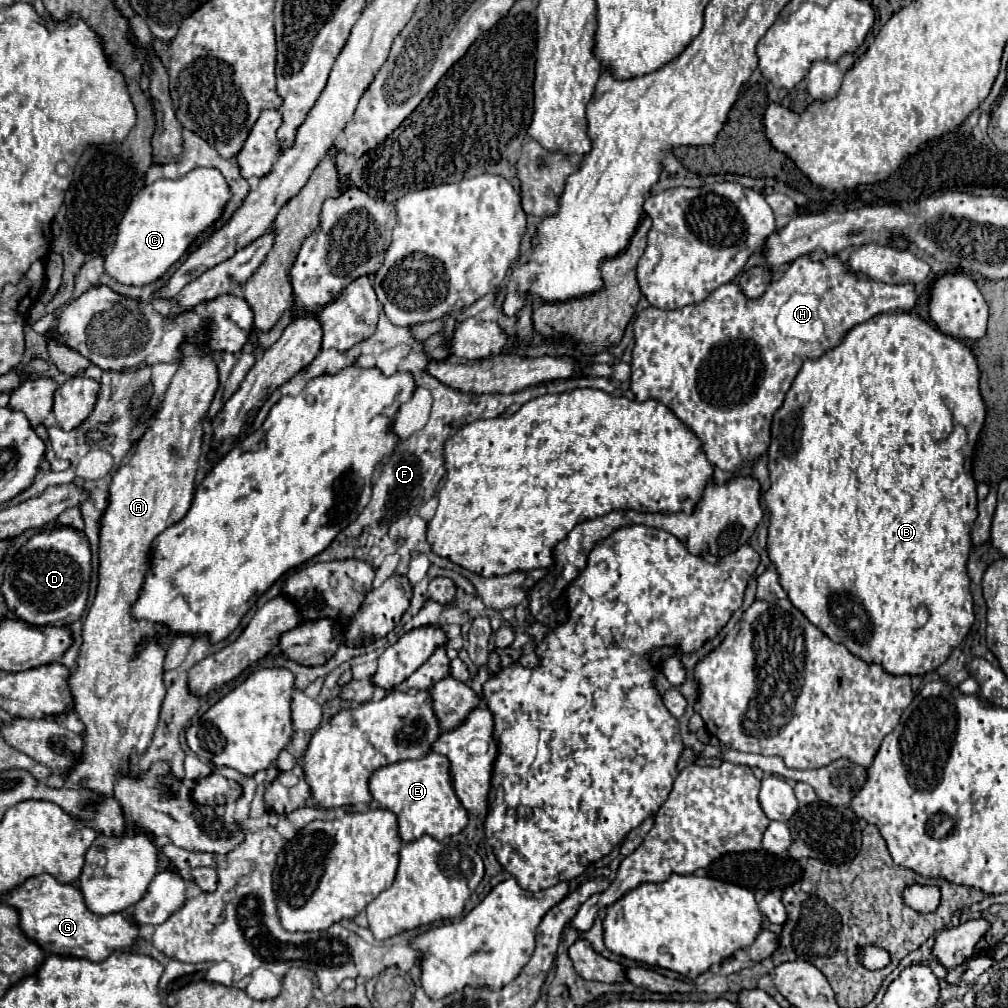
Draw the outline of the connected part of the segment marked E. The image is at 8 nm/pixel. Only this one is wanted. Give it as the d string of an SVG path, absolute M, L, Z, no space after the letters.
M430 753L416 761L406 759L406 761L398 761L398 763L380 767L370 779L370 793L372 793L370 809L390 809L396 813L398 823L400 823L400 837L404 843L416 841L424 833L442 841L444 837L458 835L468 825L468 811L460 805L456 791L452 789L452 775L448 773L448 759L440 757L440 753Z

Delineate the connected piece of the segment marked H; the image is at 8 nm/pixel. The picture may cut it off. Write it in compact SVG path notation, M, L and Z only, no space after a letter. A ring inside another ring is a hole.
M800 257L794 263L790 263L786 273L778 281L774 281L768 287L768 291L758 299L748 299L742 295L742 291L736 283L726 283L726 285L720 285L718 289L714 289L708 295L708 299L704 299L702 303L696 303L696 305L686 305L682 309L672 309L672 311L664 311L664 309L656 309L656 307L648 307L648 309L640 311L634 321L636 345L632 349L632 379L630 379L632 391L638 401L646 401L648 397L652 397L656 401L662 401L666 407L670 407L676 413L676 417L680 421L684 421L702 439L708 461L718 467L724 467L724 471L734 473L746 465L752 467L754 461L768 451L772 415L782 405L784 395L790 389L790 383L794 381L796 373L800 371L800 365L804 363L804 359L818 359L822 353L836 347L842 341L842 337L848 333L848 329L852 329L854 325L864 323L864 321L872 319L874 315L886 313L886 311L898 311L898 309L910 311L916 305L916 301L918 301L918 293L912 283L890 285L890 283L880 283L880 281L870 281L870 279L856 279L856 275L852 275L838 257L828 257L824 261L812 261L808 257Z

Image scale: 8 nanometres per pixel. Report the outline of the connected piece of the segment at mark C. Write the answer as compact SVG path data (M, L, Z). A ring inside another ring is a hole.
M212 167L192 169L190 173L186 173L184 177L176 181L160 179L152 185L146 185L144 189L138 191L138 195L134 195L130 207L126 209L122 217L114 249L106 257L106 263L104 263L106 273L110 273L116 281L124 285L148 285L148 283L158 281L188 251L188 247L196 241L196 237L204 233L208 227L212 227L222 217L222 211L226 203L230 201L230 197L232 197L230 185L226 183L224 175Z

